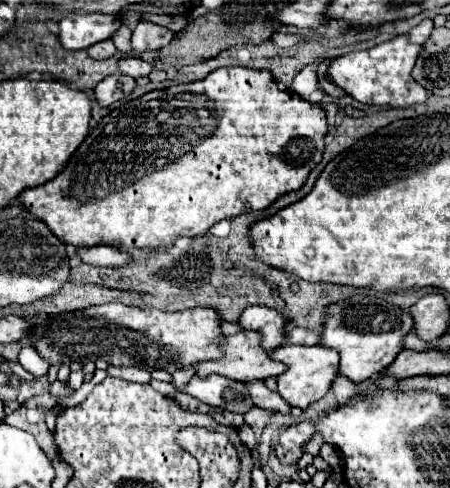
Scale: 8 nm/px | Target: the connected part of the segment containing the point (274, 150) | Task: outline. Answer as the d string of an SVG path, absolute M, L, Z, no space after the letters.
M224 67L224 69L212 71L202 81L188 83L188 85L172 85L168 89L150 91L144 97L126 101L122 107L118 107L110 115L106 115L98 123L96 129L92 129L92 133L82 141L82 145L70 157L70 163L52 181L44 183L40 187L22 191L18 199L28 213L32 213L36 219L44 221L46 227L66 245L74 245L74 247L110 245L116 249L168 247L180 237L198 237L198 235L208 233L208 229L222 219L230 219L230 217L242 215L246 211L266 209L280 195L300 189L304 185L308 173L322 159L324 135L326 135L326 113L320 105L308 103L308 101L300 99L296 93L280 91L276 81L272 79L270 71L256 71L256 69L246 69L246 67Z

